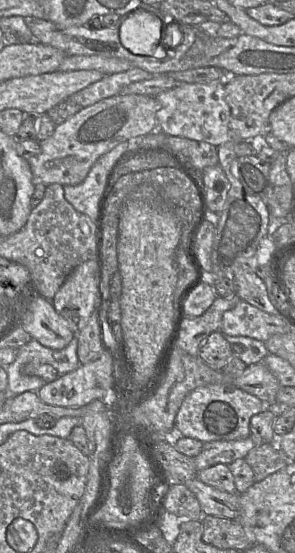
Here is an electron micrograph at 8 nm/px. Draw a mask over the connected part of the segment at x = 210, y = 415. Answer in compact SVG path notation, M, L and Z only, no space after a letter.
M210 384L192 390L183 400L175 426L180 433L203 443L216 440L240 440L250 436L250 419L266 409L258 397L232 385Z

